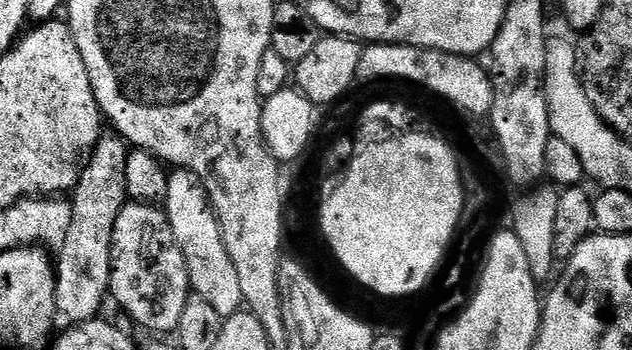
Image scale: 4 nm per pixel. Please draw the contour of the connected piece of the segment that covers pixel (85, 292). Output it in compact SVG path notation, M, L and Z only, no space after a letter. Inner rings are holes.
M118 136L107 137L100 137L69 198L73 221L69 223L65 244L57 250L55 326L60 331L100 317L99 309L111 292L113 224L117 224L121 208L129 201L125 174L129 146Z

